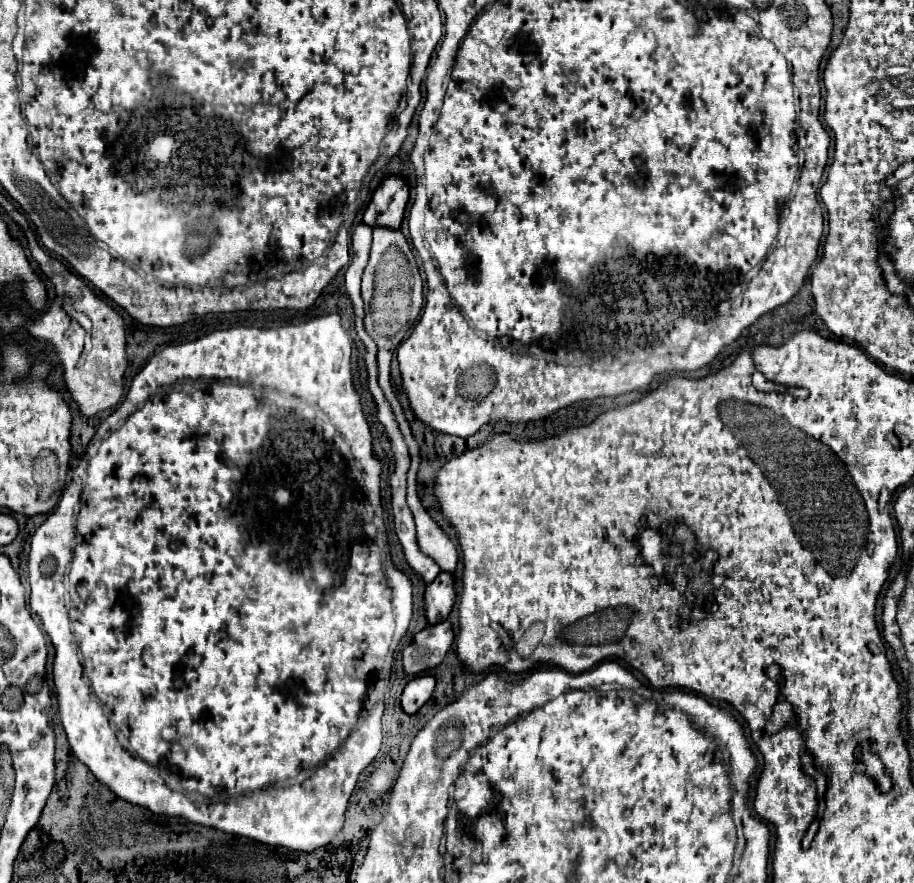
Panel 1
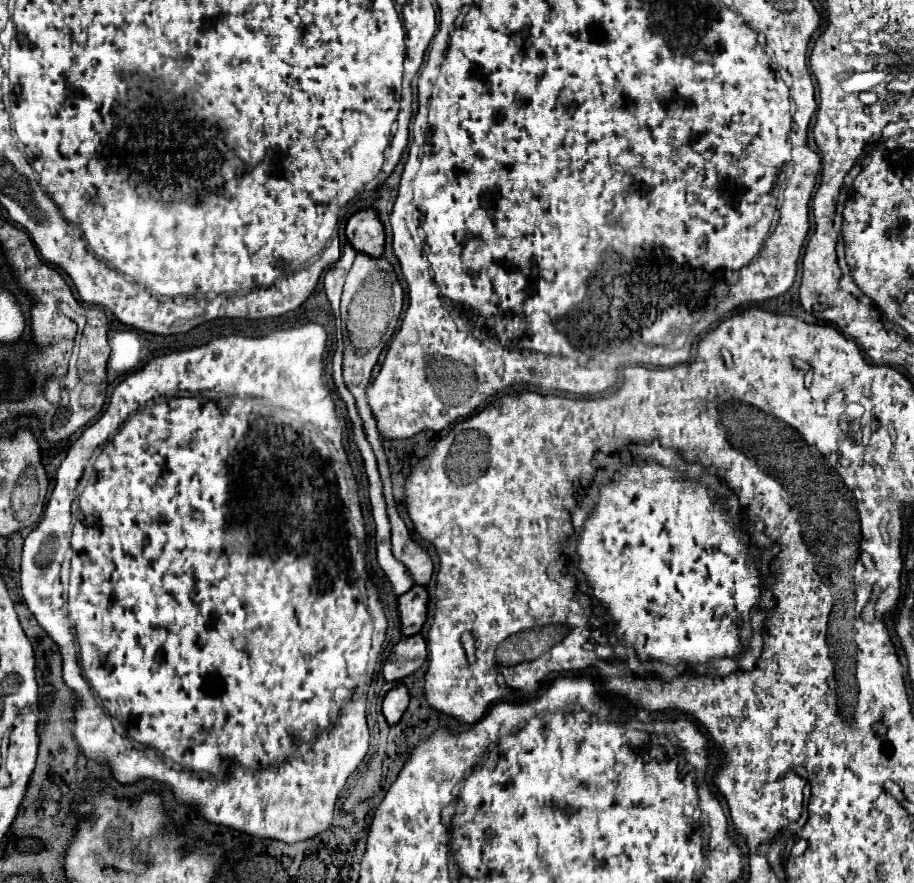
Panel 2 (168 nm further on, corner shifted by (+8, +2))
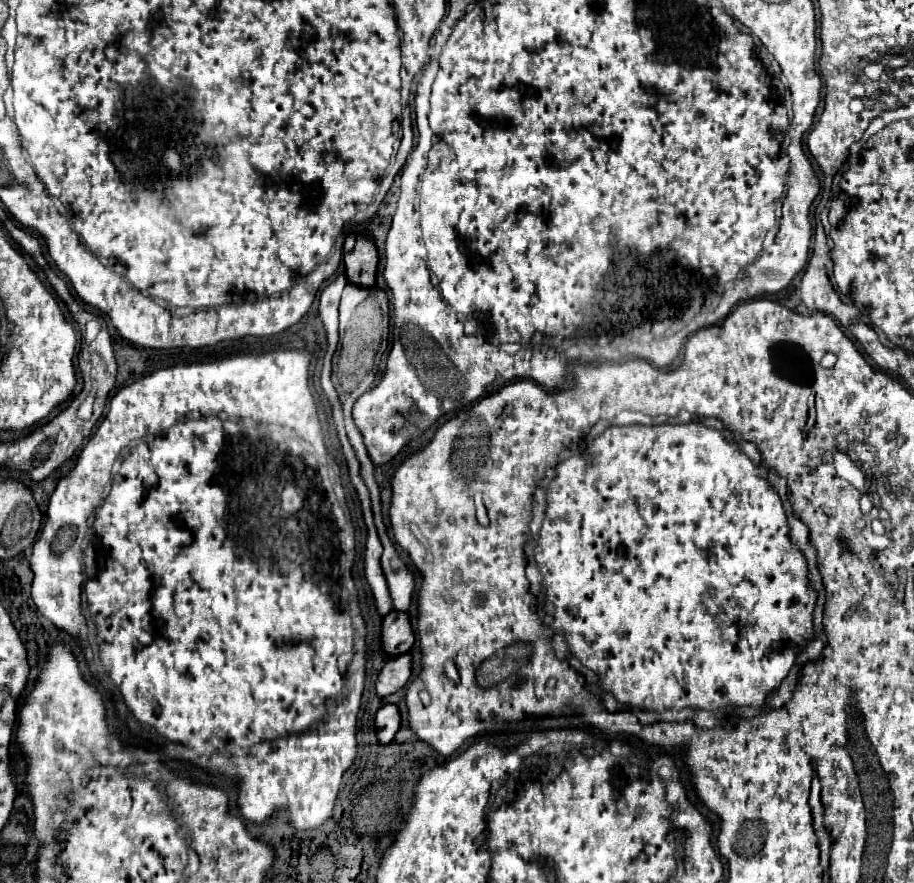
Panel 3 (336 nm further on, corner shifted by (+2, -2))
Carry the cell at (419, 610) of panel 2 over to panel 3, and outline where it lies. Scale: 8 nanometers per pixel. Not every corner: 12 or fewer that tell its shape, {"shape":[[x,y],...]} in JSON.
{"shape":[[392,610],[384,618],[382,644],[390,656],[414,646],[408,614]]}

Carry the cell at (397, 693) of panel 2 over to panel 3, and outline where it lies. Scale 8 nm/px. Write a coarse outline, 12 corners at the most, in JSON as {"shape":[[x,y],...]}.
{"shape":[[386,704],[376,714],[378,740],[388,744],[400,730],[400,710]]}

